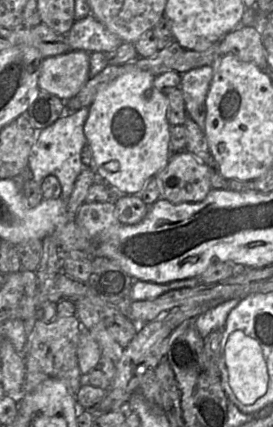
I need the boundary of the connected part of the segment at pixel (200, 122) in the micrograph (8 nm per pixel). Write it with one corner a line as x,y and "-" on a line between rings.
219,60
212,65
191,69
182,74
182,90
186,113
205,133
206,98
209,87
219,66

